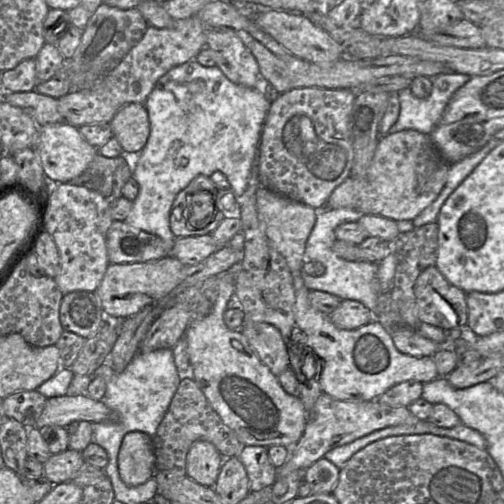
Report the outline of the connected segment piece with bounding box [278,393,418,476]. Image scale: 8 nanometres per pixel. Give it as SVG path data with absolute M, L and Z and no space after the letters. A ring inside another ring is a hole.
M322 393L307 413L307 423L300 440L291 448L286 463L279 468L278 476L286 476L294 470L309 468L314 462L335 447L353 442L376 430L401 424L412 424L418 419L407 407L394 407L378 400L352 402L336 400Z

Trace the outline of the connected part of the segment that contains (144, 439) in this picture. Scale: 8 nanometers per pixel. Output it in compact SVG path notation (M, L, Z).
M133 431L124 436L118 454L118 471L129 487L141 485L154 477L154 446L148 434Z

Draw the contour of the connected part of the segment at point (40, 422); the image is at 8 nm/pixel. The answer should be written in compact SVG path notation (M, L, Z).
M87 394L77 396L57 396L47 398L45 407L36 422L36 428L40 429L48 425L58 425L66 427L72 422L88 421L91 423L100 423L112 421L115 414L100 400L94 400Z

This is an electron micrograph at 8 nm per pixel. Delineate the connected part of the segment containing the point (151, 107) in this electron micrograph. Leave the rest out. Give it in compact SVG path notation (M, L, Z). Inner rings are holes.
M191 59L177 65L160 77L143 103L148 114L150 133L147 143L133 161L132 177L139 184L139 194L124 220L133 228L160 237L171 252L177 239L170 229L170 212L176 195L196 176L211 176L220 171L227 177L232 192L240 197L247 189L264 121L271 104L271 91L262 82L260 87L245 87L230 81L217 67L205 67Z

